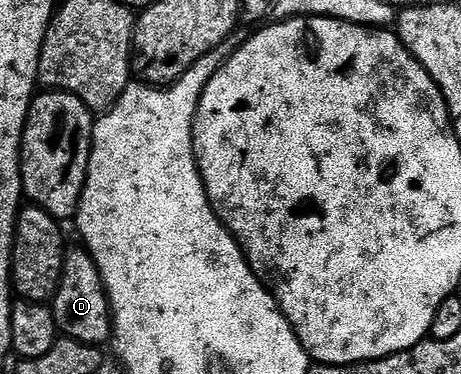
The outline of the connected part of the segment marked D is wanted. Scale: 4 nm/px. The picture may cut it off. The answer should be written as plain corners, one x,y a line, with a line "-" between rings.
69,249
64,255
64,268
60,271
60,284
56,287
56,293
50,302
50,309
56,318
56,325
67,337
77,338
79,342
104,344
109,341
112,332
112,315
108,304
108,293
104,291
104,282
100,279
100,273
96,262
87,249

